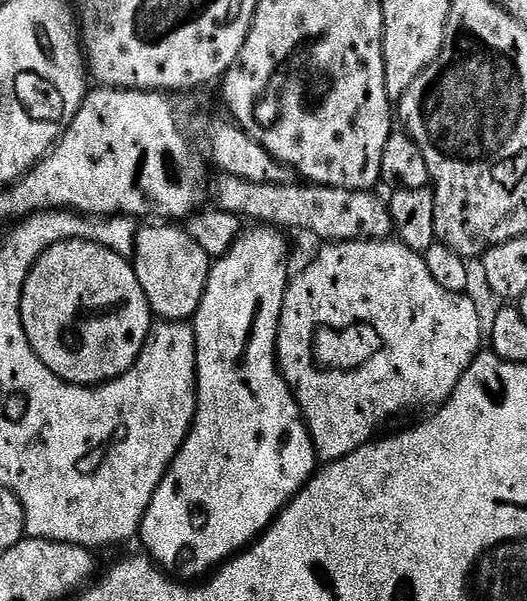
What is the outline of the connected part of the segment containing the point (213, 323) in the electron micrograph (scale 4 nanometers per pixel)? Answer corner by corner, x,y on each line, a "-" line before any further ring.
253,226
250,230
242,231
237,241
229,247
228,252
220,257
209,269
209,281
205,287
203,298
199,302
199,310
193,315
192,326
197,347
197,409
191,430
177,451
177,457
171,462
163,482
155,490
151,498
151,506
147,506
147,514
141,523
139,541
144,551
154,564
160,566
170,576
182,581
193,582
234,557
239,552
244,552
252,545
253,541
277,519
277,516
290,502
295,499
298,492
308,484
313,473
318,471
319,461
317,452
313,449
313,440
309,437
309,428
305,425
305,417
301,408
293,397
293,391
283,378
277,363
277,331
281,325
281,311
285,287
289,285
291,271
289,272
289,244
285,241
286,233
272,226

